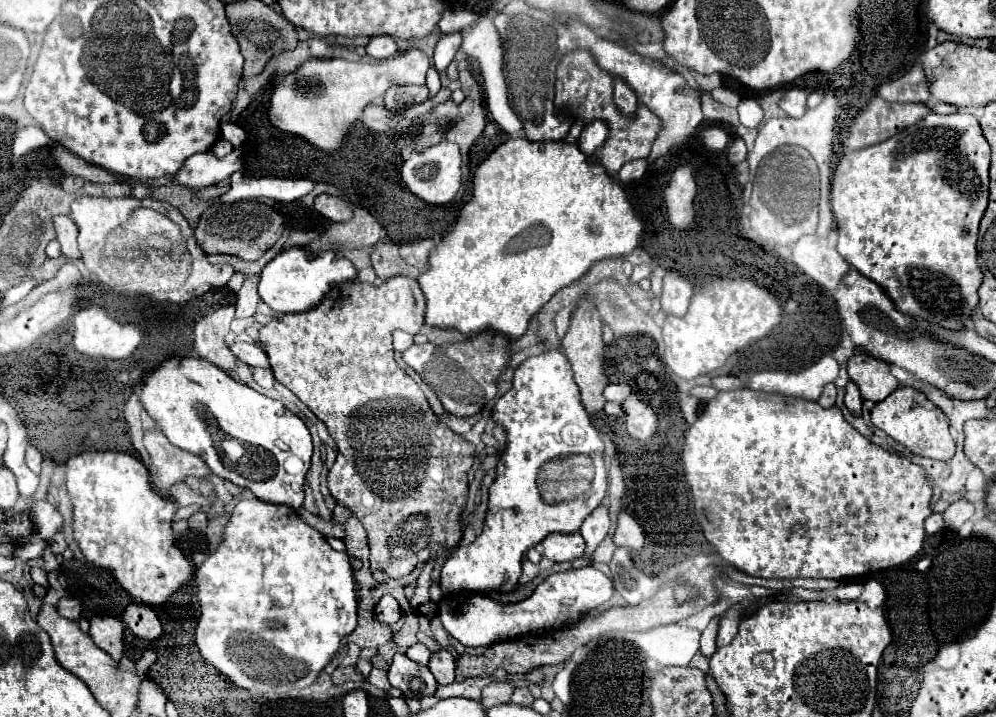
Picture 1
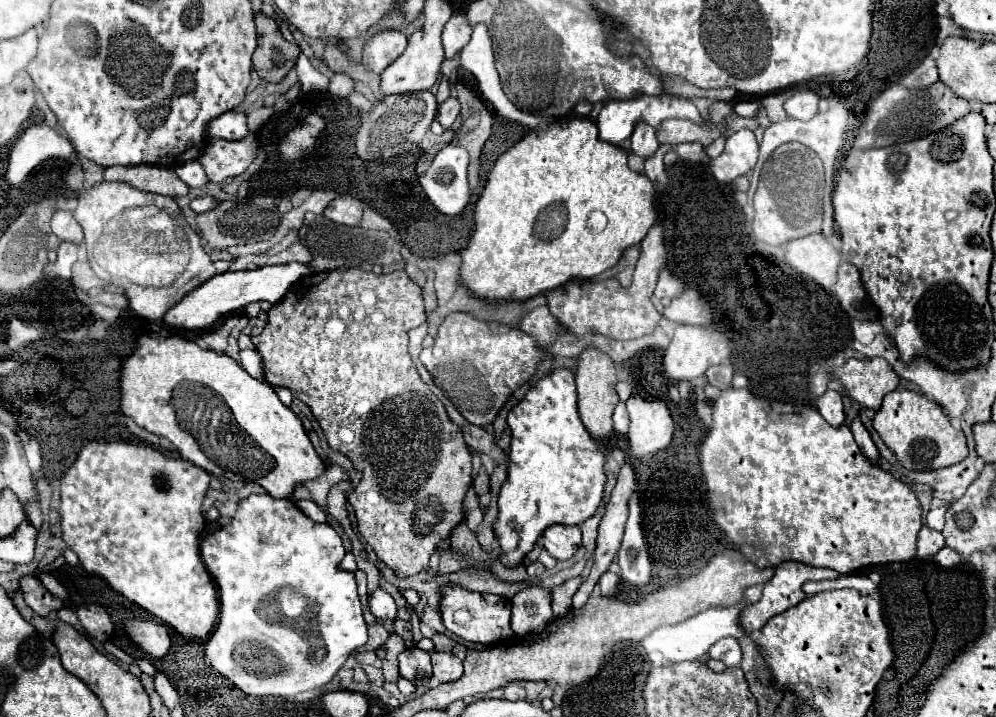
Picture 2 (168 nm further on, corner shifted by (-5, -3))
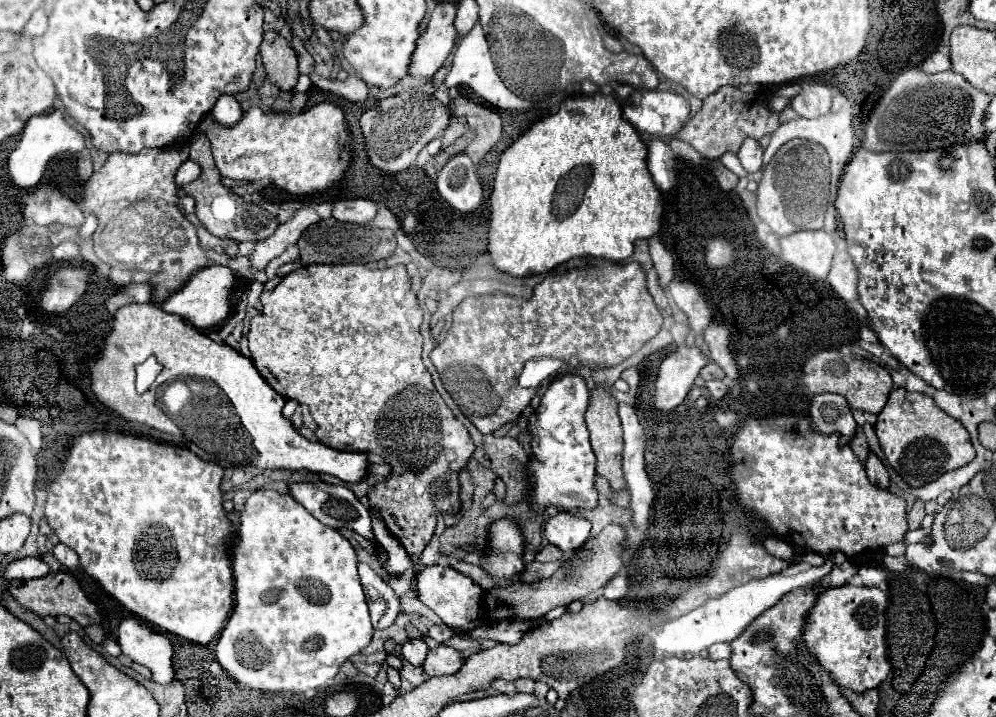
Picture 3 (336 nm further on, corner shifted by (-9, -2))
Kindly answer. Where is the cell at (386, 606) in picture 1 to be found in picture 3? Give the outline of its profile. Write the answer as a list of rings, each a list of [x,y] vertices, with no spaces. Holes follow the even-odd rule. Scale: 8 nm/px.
[[[358,563],[358,575],[364,587],[364,595],[370,607],[372,627],[386,629],[398,615],[398,597],[392,587],[366,563]]]

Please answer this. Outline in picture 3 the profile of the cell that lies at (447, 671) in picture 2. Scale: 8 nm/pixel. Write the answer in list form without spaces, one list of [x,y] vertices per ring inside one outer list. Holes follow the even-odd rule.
[[[438,645],[428,651],[422,669],[428,677],[440,677],[440,675],[454,675],[462,665],[464,665],[464,655],[458,649]]]

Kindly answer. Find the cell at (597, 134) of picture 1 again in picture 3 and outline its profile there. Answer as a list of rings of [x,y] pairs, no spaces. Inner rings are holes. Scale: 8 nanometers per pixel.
[[[636,89],[622,105],[622,117],[638,133],[672,135],[688,119],[690,105],[686,97],[670,91]]]

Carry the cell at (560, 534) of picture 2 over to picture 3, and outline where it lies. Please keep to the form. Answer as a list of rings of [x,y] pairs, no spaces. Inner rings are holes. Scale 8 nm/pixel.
[[[556,513],[544,525],[544,537],[562,551],[582,547],[590,533],[590,523],[572,513]]]

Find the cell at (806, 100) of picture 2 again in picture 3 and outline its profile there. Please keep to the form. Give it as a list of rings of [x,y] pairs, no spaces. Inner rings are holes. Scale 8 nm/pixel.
[[[812,83],[812,85],[804,85],[802,91],[792,99],[790,105],[800,117],[814,119],[814,117],[826,115],[830,111],[830,103],[832,103],[830,87]]]

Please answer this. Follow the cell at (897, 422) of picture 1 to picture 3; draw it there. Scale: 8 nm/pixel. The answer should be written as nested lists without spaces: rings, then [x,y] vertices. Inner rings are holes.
[[[892,389],[874,429],[888,463],[910,487],[926,485],[938,479],[942,473],[958,469],[976,457],[970,435],[962,423],[944,413],[932,397],[922,393]]]

